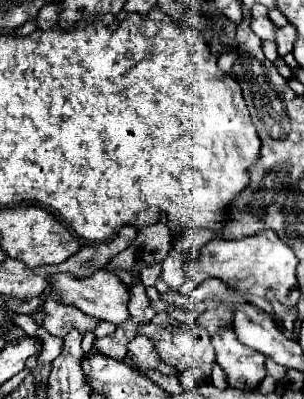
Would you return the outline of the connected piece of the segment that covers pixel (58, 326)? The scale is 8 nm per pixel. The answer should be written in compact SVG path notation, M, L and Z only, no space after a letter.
M53 298L45 300L45 320L43 320L43 328L59 338L65 338L65 334L69 330L79 330L81 334L93 332L99 324L99 318L89 318L85 316L81 310L77 310L75 306L63 306L59 302L55 302Z

